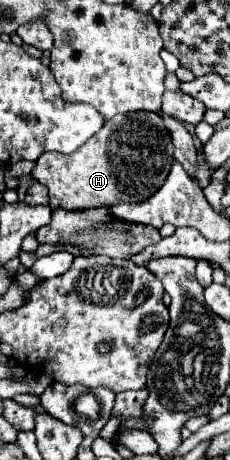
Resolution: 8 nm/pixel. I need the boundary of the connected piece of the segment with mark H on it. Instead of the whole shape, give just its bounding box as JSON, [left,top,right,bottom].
[31,111,173,211]

